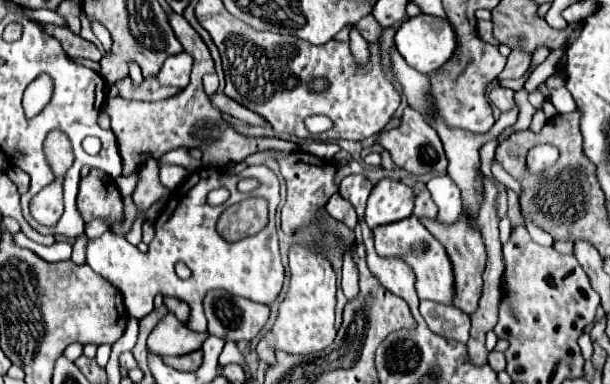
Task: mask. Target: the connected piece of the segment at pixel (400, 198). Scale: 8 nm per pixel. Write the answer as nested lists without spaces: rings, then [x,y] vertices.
[[[381,179],[369,195],[365,223],[375,229],[379,225],[405,219],[413,213],[413,199],[413,191],[401,181]]]

